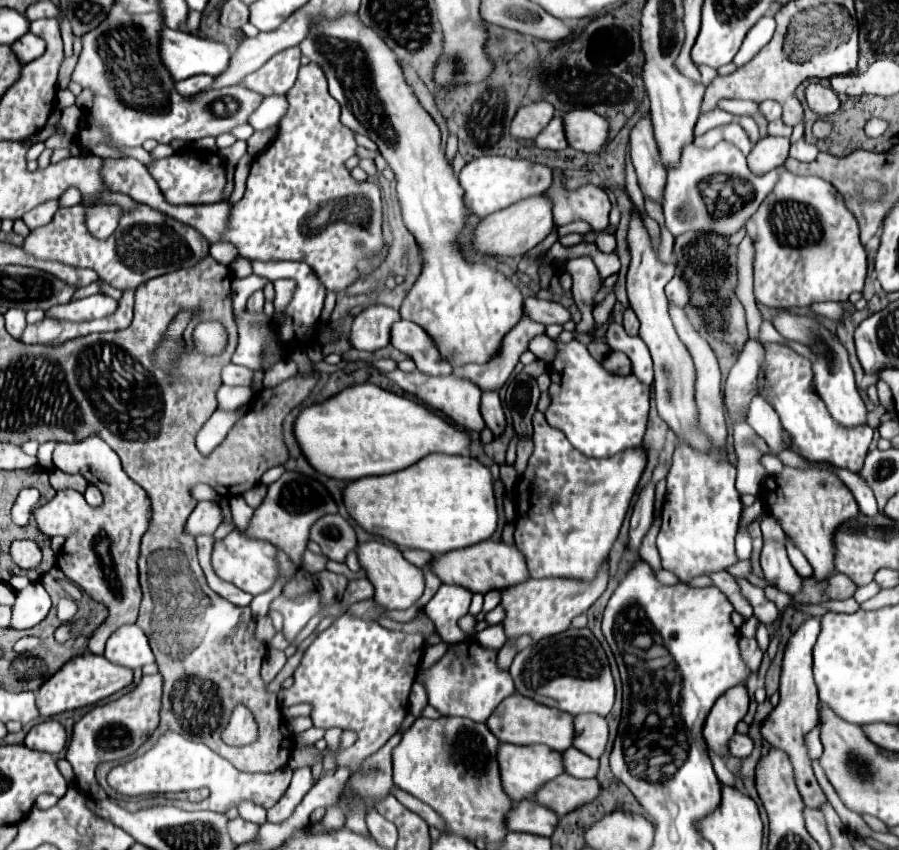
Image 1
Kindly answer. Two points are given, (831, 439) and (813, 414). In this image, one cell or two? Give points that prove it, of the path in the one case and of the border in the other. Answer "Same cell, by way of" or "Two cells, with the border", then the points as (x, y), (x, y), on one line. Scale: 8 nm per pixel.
Same cell, by way of (823, 427)

